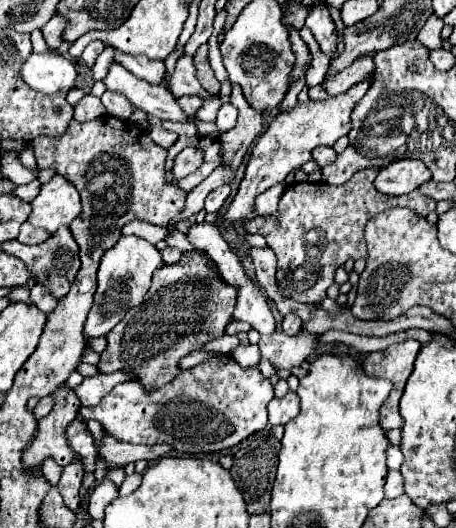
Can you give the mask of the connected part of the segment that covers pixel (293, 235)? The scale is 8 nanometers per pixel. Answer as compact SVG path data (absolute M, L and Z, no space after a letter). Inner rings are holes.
M363 168L343 186L295 182L287 186L273 216L257 216L247 222L249 230L265 236L269 248L277 254L277 282L287 298L313 298L299 302L319 304L327 296L325 292L333 284L333 276L339 266L343 266L349 258L367 258L363 228L375 214L387 208L407 206L425 218L431 210L435 210L435 200L419 190L413 190L405 196L387 196L377 192L373 186L375 176L377 168Z

